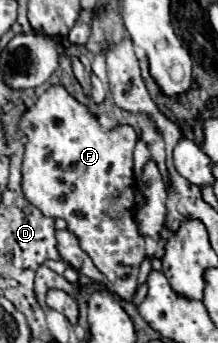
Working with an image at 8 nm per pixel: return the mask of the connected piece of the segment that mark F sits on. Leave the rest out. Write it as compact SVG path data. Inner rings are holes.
M54 84L50 86L28 110L24 110L22 118L20 118L20 130L26 134L26 150L24 150L24 158L22 158L22 192L26 196L26 200L36 206L44 216L48 218L62 218L66 220L66 228L78 238L80 242L80 248L92 258L92 262L96 264L96 268L108 278L110 282L110 288L120 296L124 298L126 302L132 302L134 294L136 294L136 288L138 288L138 270L140 270L140 264L146 256L146 250L144 250L144 236L138 232L138 226L136 226L136 220L134 220L134 188L136 188L136 180L134 180L134 158L132 158L132 152L134 152L134 146L138 142L138 134L132 126L114 126L110 130L104 130L98 122L98 118L94 114L90 114L90 110L78 102L64 86L60 84Z

